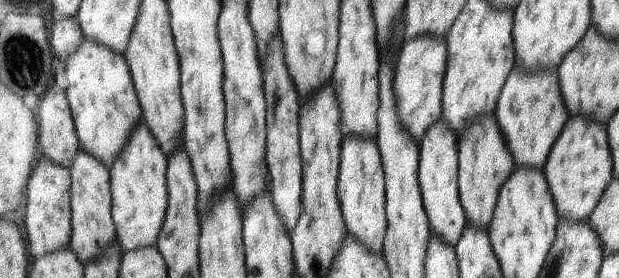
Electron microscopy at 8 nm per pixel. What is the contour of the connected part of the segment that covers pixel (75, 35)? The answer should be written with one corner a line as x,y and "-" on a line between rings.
63,16
63,19
53,22
50,35
53,51
57,52
58,56
66,59
81,48
83,40
86,38
83,35
77,16
73,16
73,18

